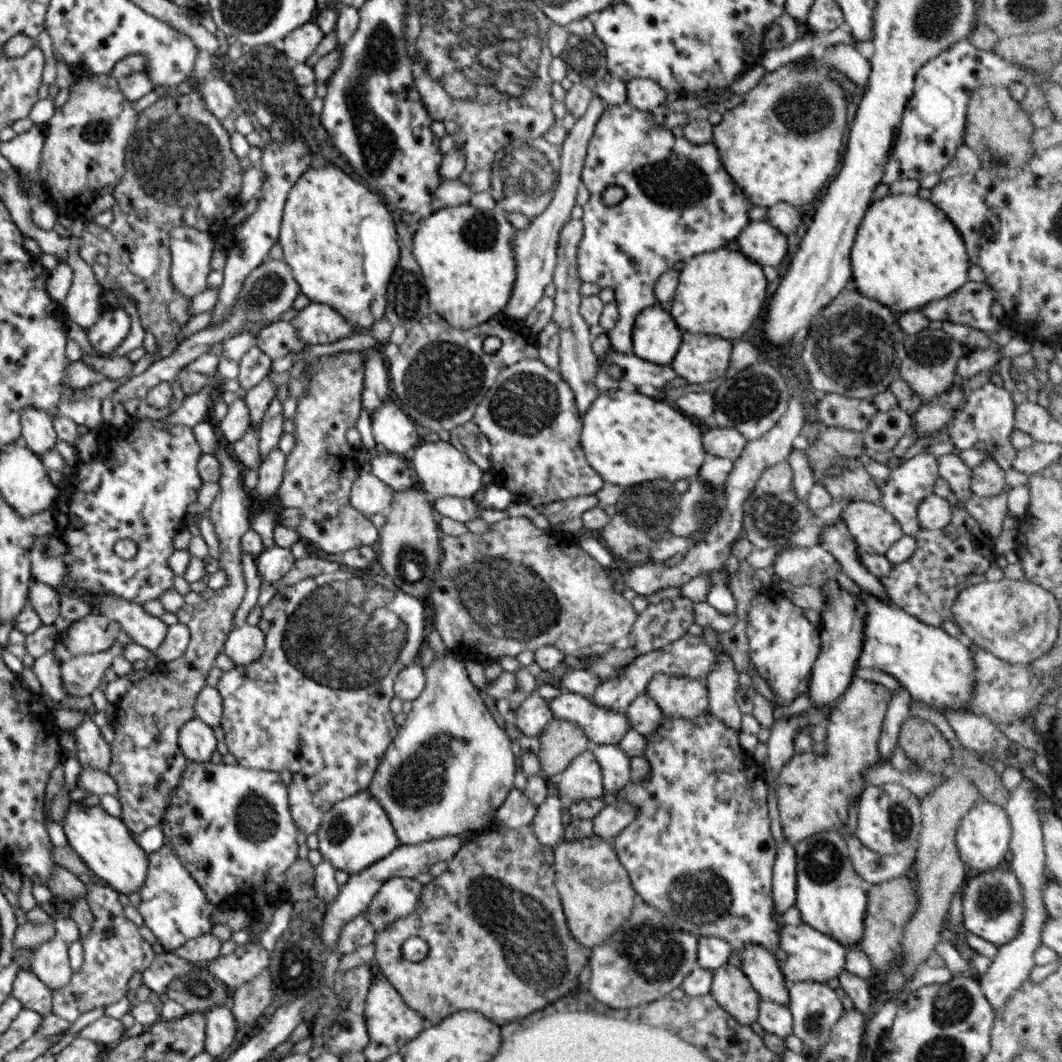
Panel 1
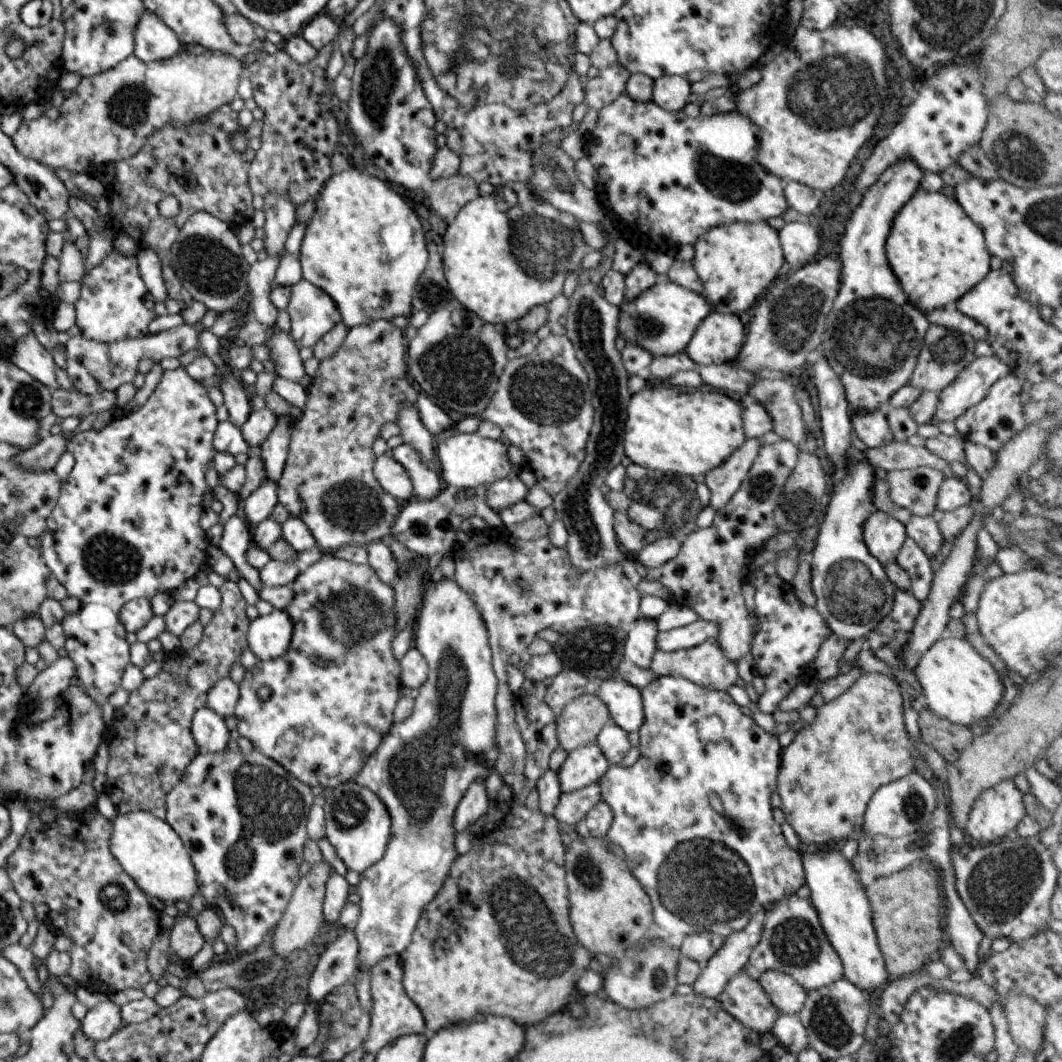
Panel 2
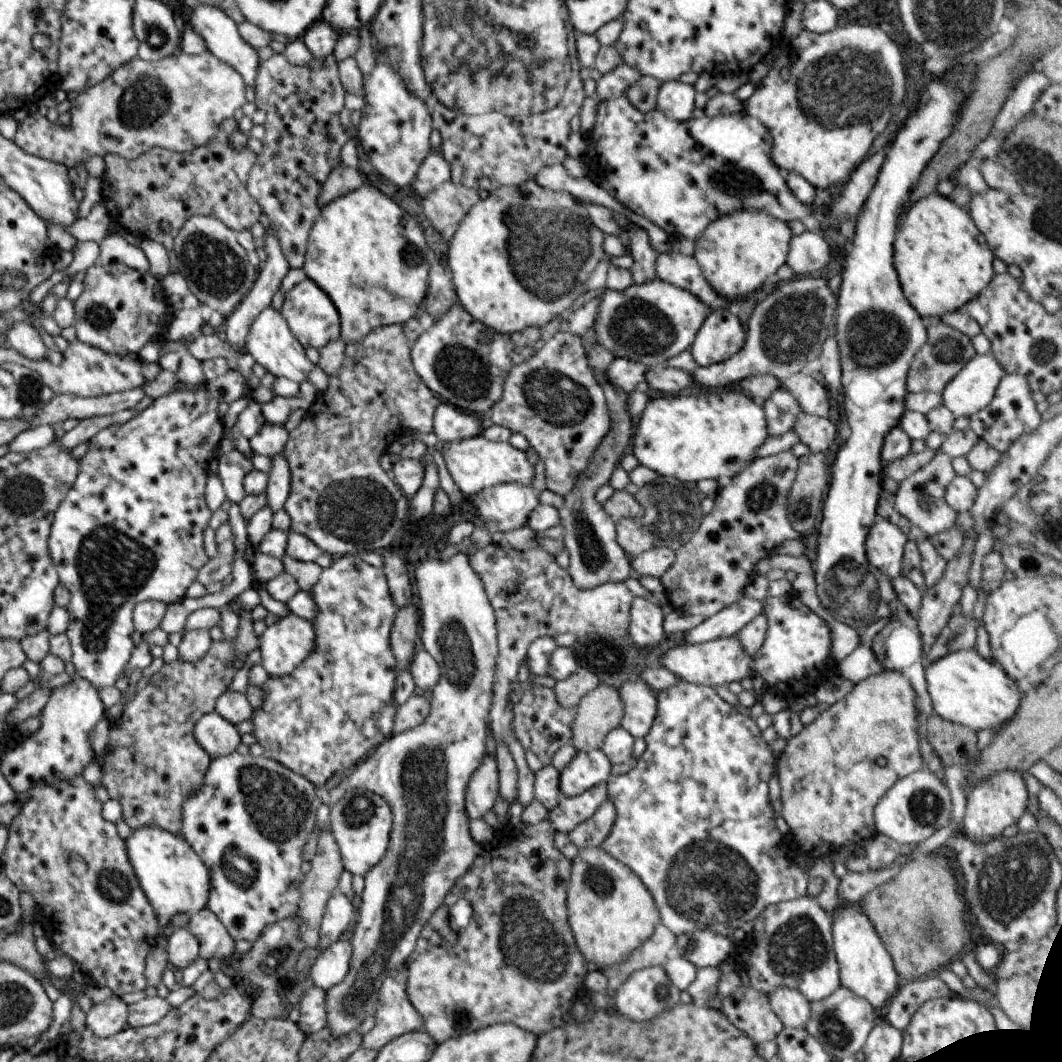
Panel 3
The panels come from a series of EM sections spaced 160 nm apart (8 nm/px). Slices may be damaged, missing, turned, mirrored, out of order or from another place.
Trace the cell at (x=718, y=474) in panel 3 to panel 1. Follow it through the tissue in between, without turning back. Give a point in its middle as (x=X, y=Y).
(x=629, y=440)

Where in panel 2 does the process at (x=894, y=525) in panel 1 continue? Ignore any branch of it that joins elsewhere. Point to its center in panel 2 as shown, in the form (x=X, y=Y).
(x=884, y=536)

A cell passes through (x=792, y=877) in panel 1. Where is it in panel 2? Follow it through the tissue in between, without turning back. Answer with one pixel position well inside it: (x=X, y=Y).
(x=736, y=949)

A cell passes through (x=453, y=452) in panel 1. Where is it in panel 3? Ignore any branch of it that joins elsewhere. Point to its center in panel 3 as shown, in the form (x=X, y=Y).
(x=477, y=463)

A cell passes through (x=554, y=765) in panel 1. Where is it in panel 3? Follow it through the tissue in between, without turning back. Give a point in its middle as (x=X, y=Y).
(x=600, y=711)

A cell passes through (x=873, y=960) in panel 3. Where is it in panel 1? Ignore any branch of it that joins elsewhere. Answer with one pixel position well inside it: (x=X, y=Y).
(x=830, y=894)

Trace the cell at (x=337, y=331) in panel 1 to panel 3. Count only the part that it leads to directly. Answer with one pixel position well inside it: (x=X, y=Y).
(x=314, y=320)

